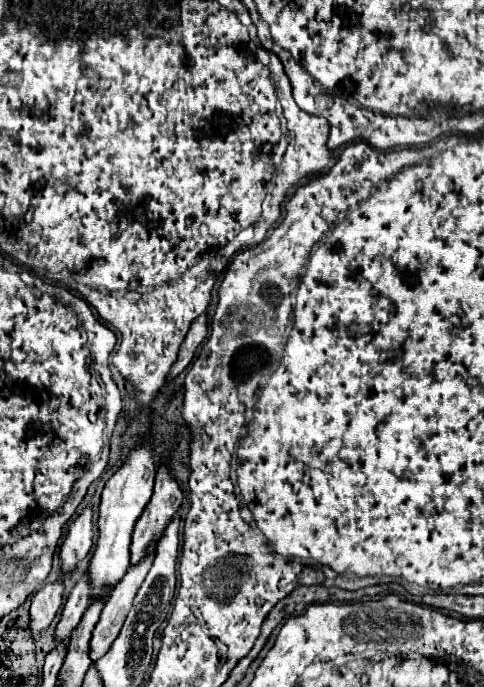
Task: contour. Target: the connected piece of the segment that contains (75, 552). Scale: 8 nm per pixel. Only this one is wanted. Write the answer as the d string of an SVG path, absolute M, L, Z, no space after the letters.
M86 507L78 519L72 521L68 535L60 547L62 573L76 571L78 563L90 553L92 547L92 507Z

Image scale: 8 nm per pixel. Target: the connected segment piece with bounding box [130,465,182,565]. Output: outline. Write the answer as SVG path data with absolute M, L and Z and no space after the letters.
M162 465L156 475L154 483L154 495L148 501L144 513L136 521L130 555L132 565L140 563L148 555L148 547L152 543L158 543L166 525L172 521L172 517L178 513L182 503L182 491L178 483L170 477L168 469Z

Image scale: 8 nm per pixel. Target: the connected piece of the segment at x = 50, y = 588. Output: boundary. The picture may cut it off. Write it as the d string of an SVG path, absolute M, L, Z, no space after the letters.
M54 581L54 583L46 583L34 595L30 605L30 631L34 637L38 637L44 629L48 629L48 625L56 617L62 605L62 593L64 593L64 585L60 585L60 581Z

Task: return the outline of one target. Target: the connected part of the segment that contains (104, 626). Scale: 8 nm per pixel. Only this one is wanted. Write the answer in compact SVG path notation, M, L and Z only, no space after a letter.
M148 557L148 561L142 561L140 565L136 565L136 569L128 569L128 573L124 575L124 581L120 581L120 585L116 585L116 591L112 591L112 597L106 601L100 621L96 623L94 631L92 631L92 639L90 639L90 659L98 661L114 643L114 639L118 637L122 625L124 625L124 617L128 615L130 607L132 607L132 599L136 595L136 591L140 589L150 565L152 565L154 557Z

